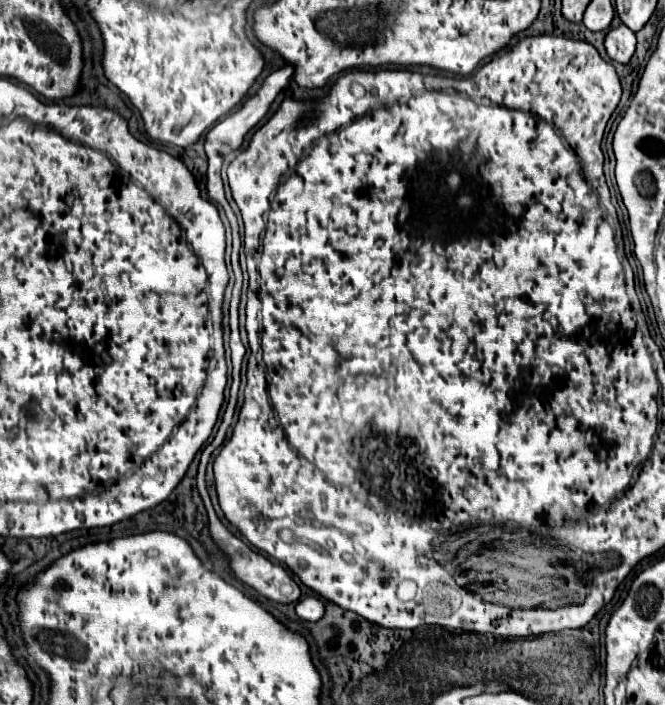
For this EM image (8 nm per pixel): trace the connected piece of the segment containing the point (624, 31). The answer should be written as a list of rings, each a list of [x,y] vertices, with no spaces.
[[[625,24],[611,28],[605,36],[605,48],[611,60],[627,64],[635,52],[635,32],[629,30]]]

